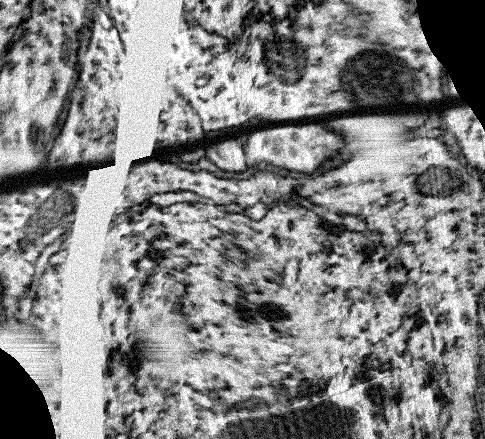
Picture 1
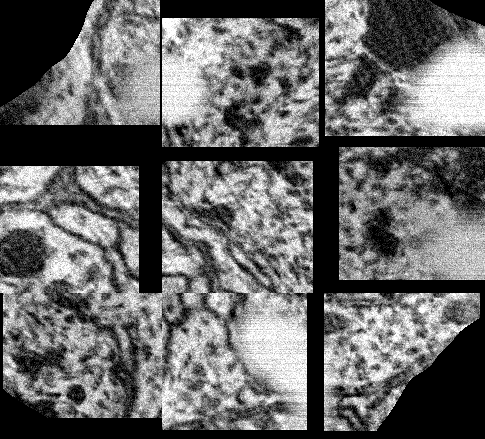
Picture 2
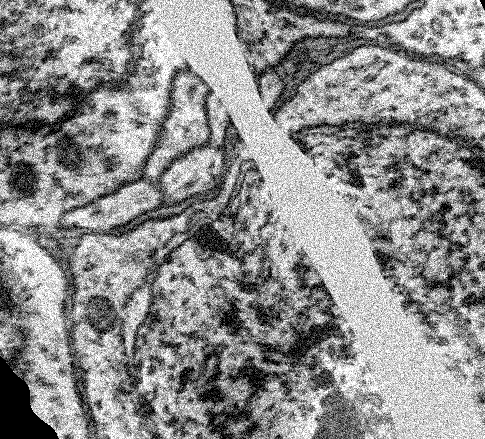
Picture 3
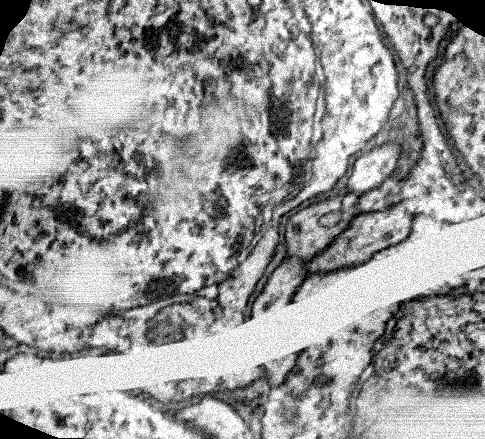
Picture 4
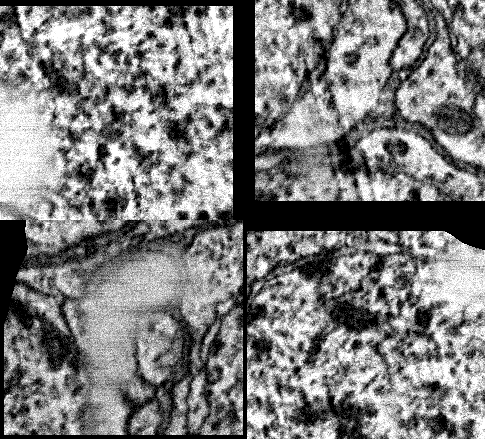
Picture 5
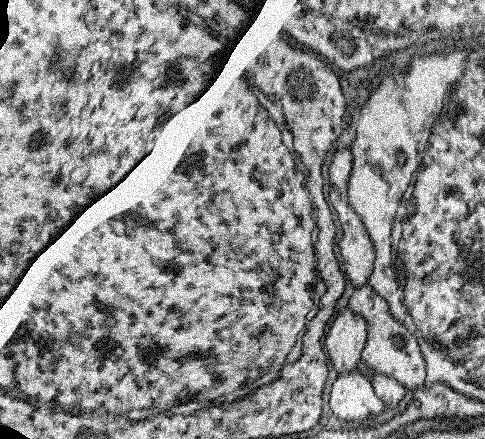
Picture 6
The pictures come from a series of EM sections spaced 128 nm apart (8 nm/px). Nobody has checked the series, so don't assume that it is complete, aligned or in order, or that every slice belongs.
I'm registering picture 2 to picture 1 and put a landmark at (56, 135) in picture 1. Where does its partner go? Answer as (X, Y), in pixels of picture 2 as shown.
(241, 410)

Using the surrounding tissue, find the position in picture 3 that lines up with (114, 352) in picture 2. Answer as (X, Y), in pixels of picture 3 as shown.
(110, 47)

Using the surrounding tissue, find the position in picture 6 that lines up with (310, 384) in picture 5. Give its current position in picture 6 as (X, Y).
(184, 294)

